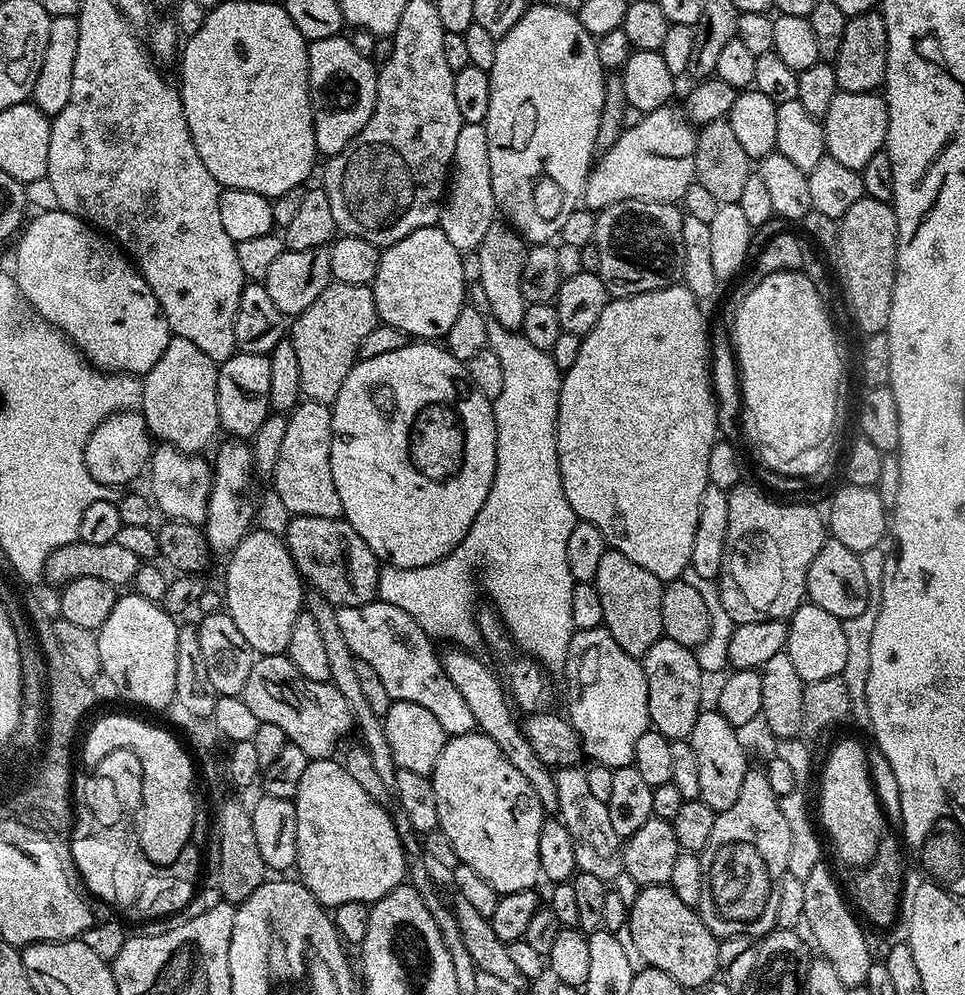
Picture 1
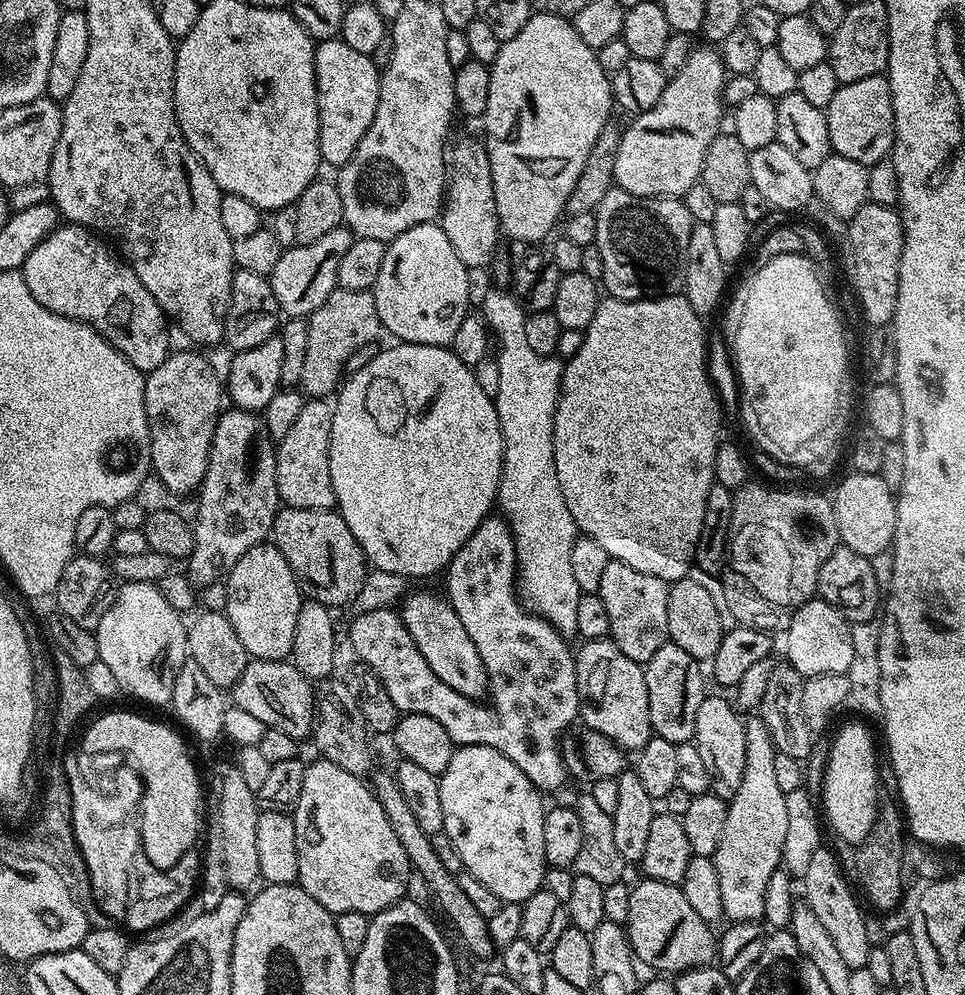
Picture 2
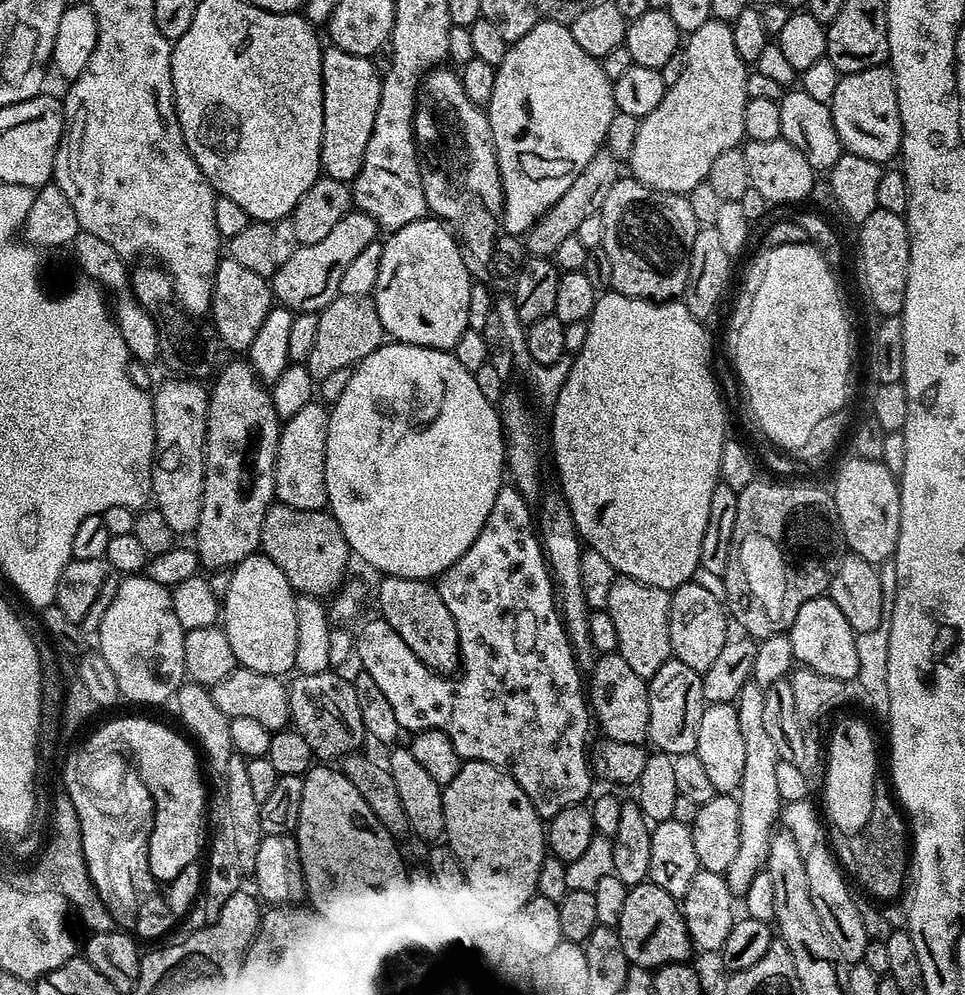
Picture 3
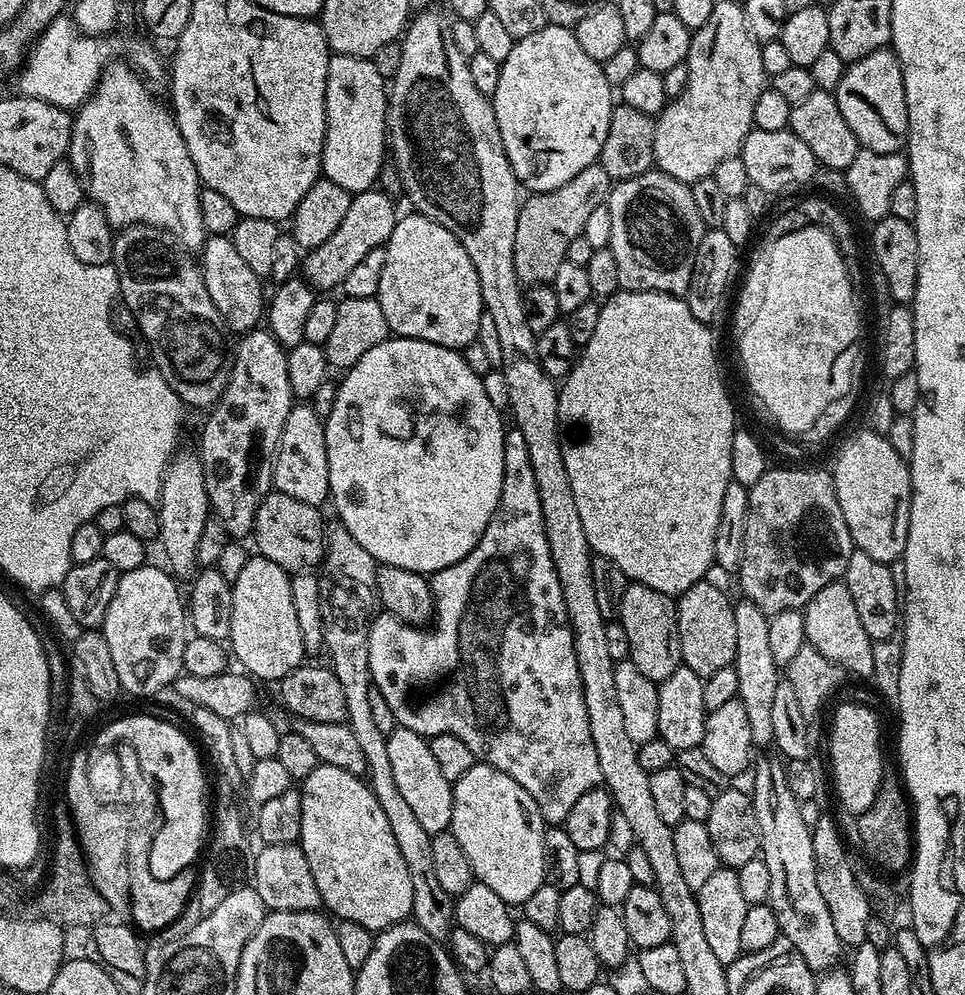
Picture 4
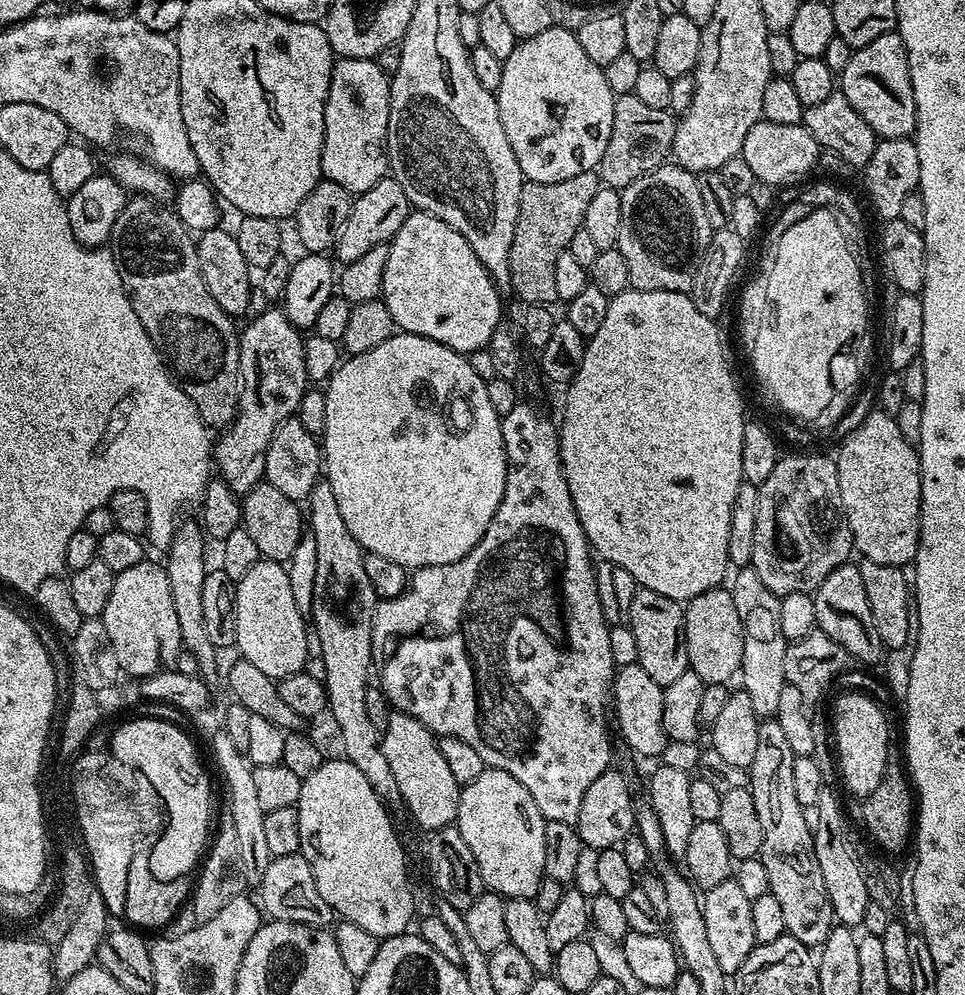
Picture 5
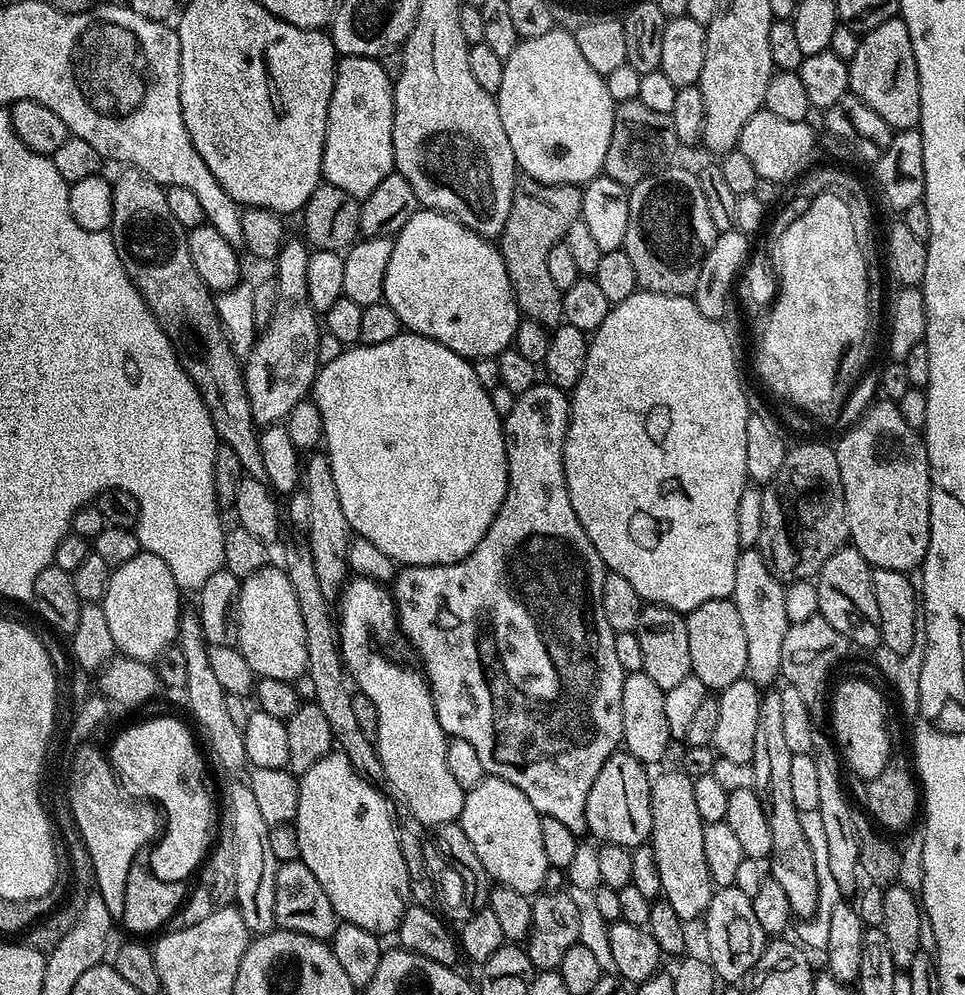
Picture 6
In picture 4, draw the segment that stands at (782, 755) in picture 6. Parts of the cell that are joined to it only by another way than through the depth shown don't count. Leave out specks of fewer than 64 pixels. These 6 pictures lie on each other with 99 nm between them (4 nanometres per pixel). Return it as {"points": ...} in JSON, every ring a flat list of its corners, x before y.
{"points":[[759,757,755,761,752,768,754,780,750,787,752,804,758,814,760,856,766,862,766,870,770,870,768,903,778,918,781,936,792,943,793,950,802,954,813,973,823,974,841,963,840,955,846,952,846,948,840,943,838,930,834,930,822,890,818,890,812,829,799,814,800,801,790,791,785,763,779,757,773,757]]}

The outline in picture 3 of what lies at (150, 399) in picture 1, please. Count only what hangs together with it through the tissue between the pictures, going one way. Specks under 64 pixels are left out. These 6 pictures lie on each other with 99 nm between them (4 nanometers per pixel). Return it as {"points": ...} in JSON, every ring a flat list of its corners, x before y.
{"points":[[172,378,176,380,168,380,161,386,157,392,151,393,152,397,152,413,154,414,154,434,156,435,156,459,152,470,152,495,154,507,162,512,171,532,179,534,179,532,195,533,196,523,202,514,202,494,204,493,204,443,206,442,206,422,208,421,208,394,209,389,204,388,196,381,196,378]]}

